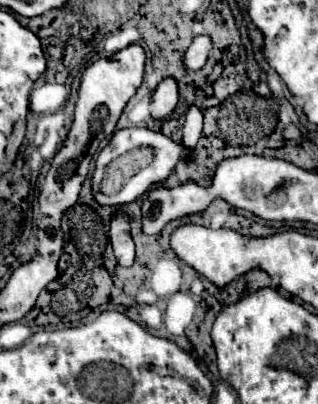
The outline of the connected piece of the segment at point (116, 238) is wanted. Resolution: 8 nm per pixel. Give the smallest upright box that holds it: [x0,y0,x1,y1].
[109,213,135,267]

